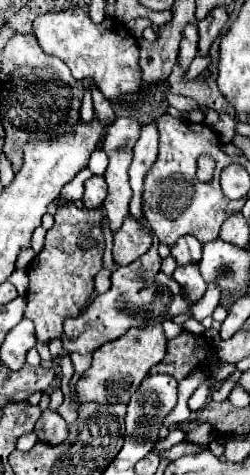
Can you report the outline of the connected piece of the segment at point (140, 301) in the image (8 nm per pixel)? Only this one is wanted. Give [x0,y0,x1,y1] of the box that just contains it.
[60,241,192,355]

